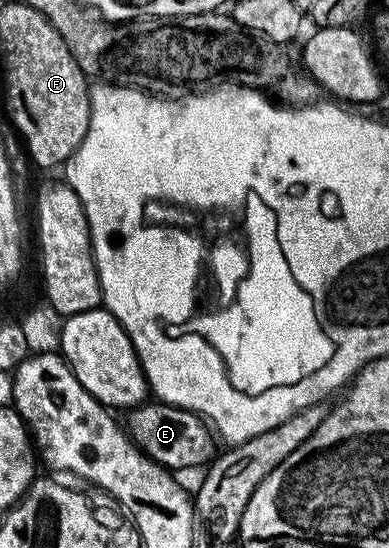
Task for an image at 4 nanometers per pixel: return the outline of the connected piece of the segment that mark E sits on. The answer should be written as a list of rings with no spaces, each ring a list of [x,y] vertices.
[[[147,400],[140,406],[133,407],[129,411],[130,414],[124,418],[124,429],[129,434],[131,440],[138,446],[140,450],[149,456],[154,462],[159,462],[171,472],[179,472],[178,470],[190,470],[193,466],[205,467],[214,461],[216,457],[216,449],[214,450],[214,442],[216,443],[216,435],[208,425],[206,419],[199,414],[194,414],[190,410],[185,410],[179,406],[168,406],[157,400]]]

